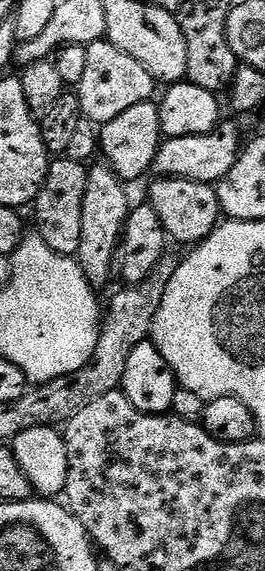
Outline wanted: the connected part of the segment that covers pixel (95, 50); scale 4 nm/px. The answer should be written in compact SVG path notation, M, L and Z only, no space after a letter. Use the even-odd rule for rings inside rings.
M102 39L85 46L87 51L86 69L83 71L83 79L75 86L75 92L81 104L81 115L84 120L92 121L100 127L111 123L111 119L123 115L123 111L135 107L135 103L153 101L153 88L155 82L143 63L131 59L119 47L112 45L108 39Z

